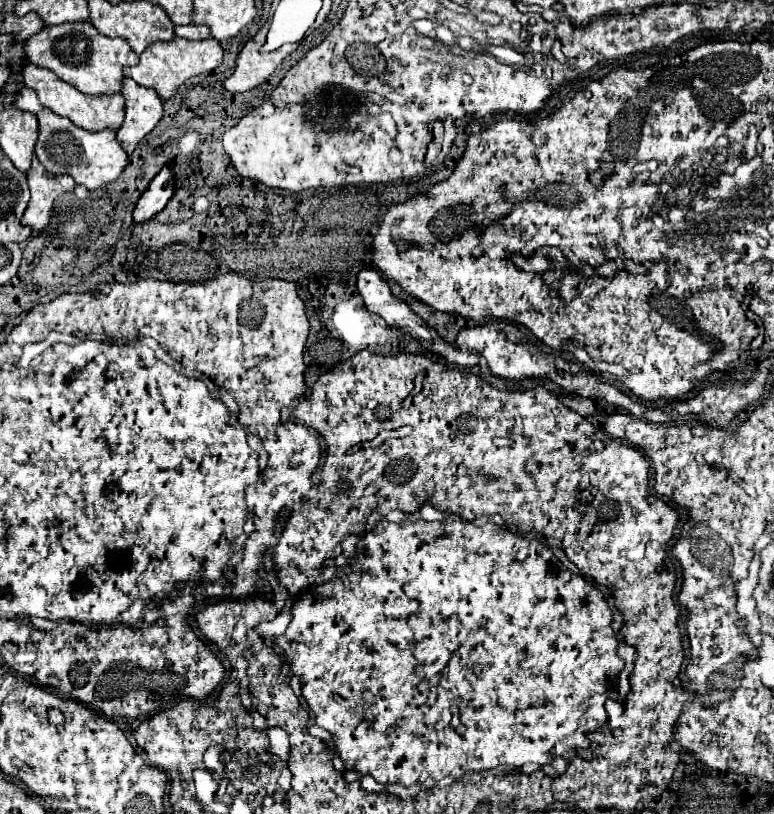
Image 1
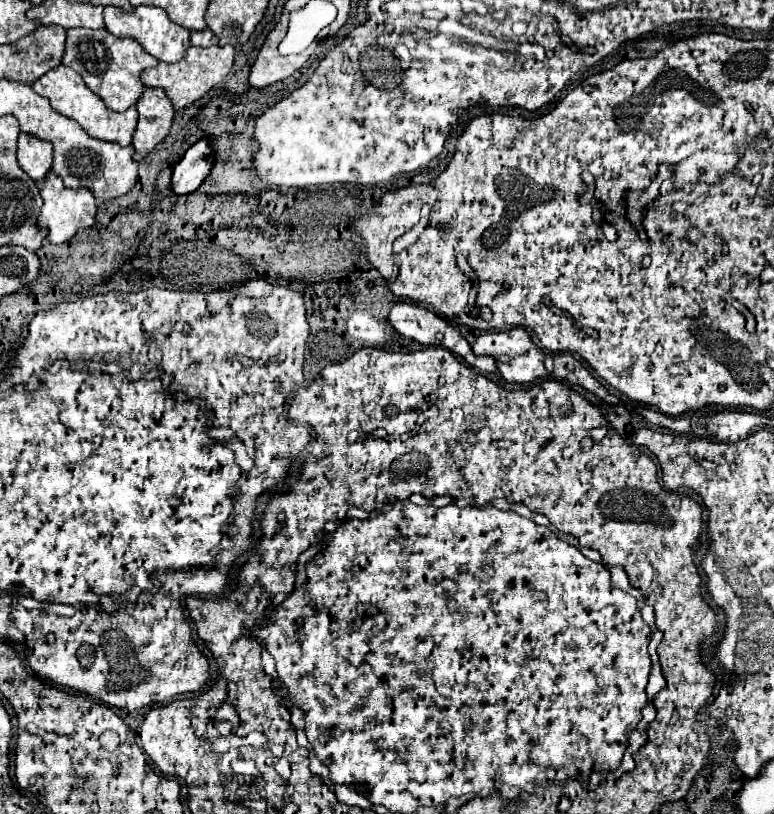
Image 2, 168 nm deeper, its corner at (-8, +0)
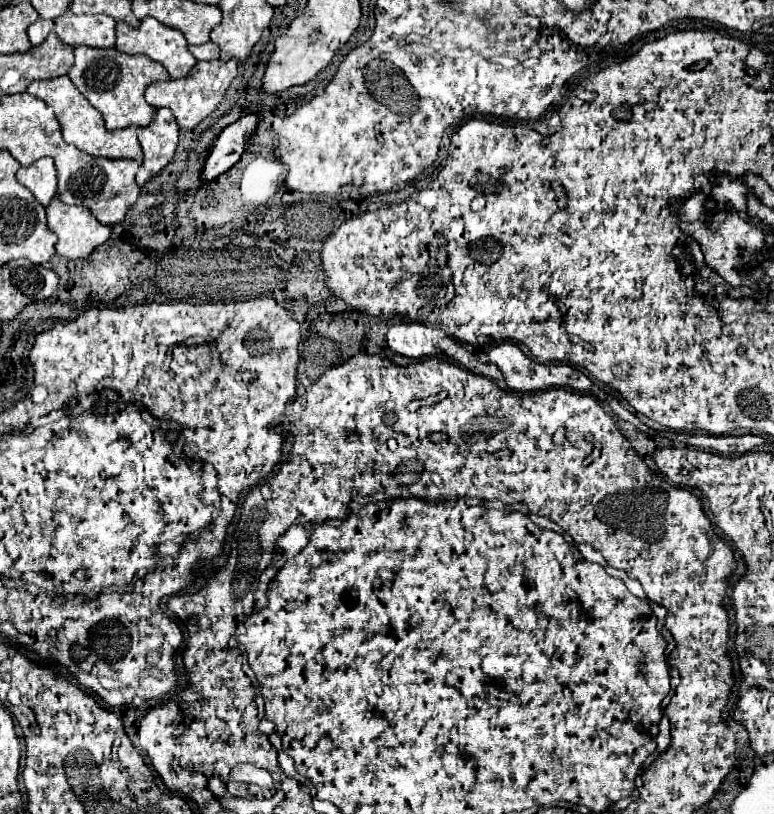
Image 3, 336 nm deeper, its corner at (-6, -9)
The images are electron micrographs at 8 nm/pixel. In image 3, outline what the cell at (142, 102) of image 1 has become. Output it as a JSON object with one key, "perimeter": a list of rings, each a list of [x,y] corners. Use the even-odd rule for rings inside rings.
{"perimeter":[[[156,109],[156,115],[154,115],[150,127],[138,127],[138,139],[140,139],[140,145],[142,145],[142,151],[144,151],[144,161],[142,161],[142,165],[136,173],[136,181],[140,185],[144,185],[150,177],[154,177],[160,169],[164,169],[166,163],[174,157],[174,151],[176,151],[176,145],[178,145],[178,123],[174,123],[172,111]]]}

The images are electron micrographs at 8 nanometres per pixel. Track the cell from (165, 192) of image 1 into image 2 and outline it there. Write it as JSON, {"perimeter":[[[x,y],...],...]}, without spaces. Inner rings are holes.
{"perimeter":[[[210,136],[198,140],[184,158],[176,164],[172,174],[172,188],[176,194],[190,194],[198,190],[198,186],[206,180],[214,164],[214,152],[210,144]]]}

